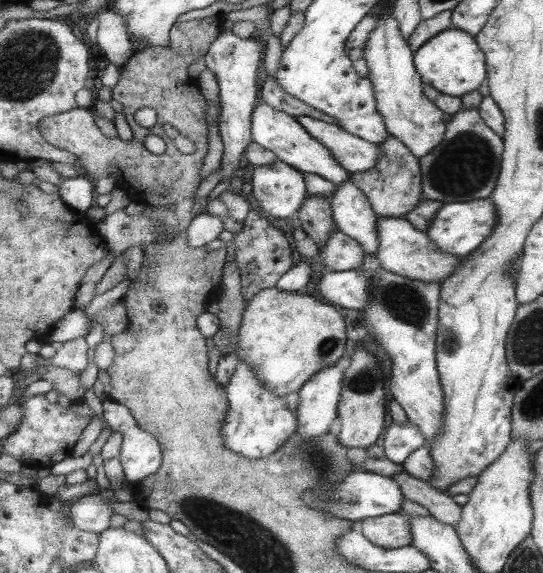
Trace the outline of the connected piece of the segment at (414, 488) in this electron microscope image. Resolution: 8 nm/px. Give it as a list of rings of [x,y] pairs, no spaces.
[[[407,470],[393,478],[401,485],[407,499],[424,506],[437,520],[458,528],[464,506],[457,504],[452,496],[435,488],[430,482],[409,474]]]

